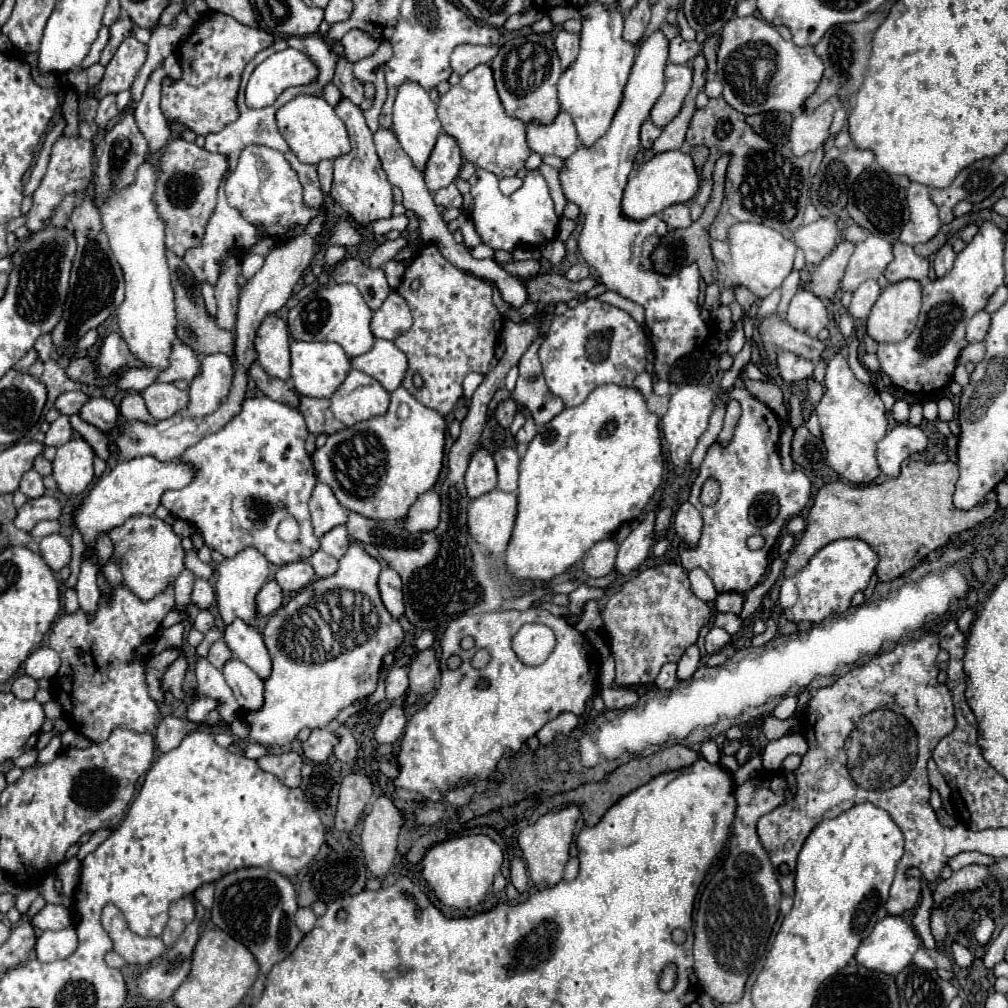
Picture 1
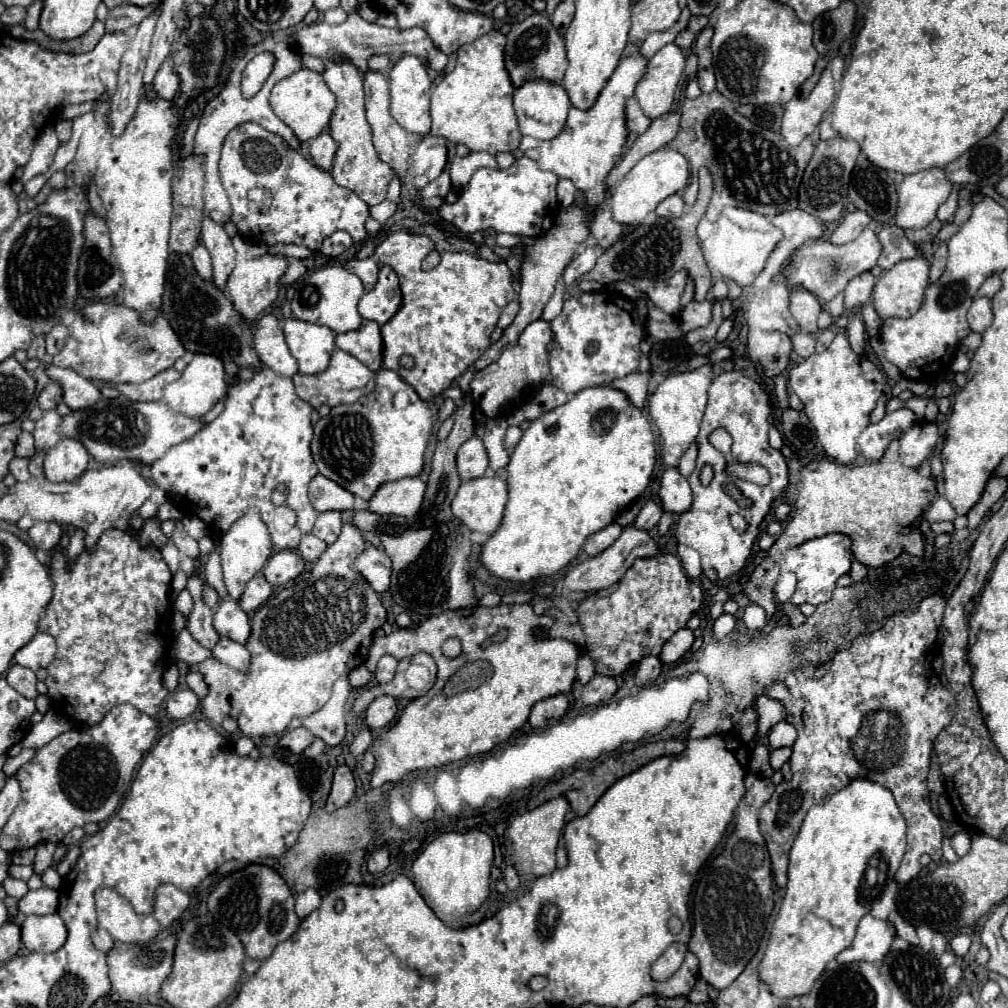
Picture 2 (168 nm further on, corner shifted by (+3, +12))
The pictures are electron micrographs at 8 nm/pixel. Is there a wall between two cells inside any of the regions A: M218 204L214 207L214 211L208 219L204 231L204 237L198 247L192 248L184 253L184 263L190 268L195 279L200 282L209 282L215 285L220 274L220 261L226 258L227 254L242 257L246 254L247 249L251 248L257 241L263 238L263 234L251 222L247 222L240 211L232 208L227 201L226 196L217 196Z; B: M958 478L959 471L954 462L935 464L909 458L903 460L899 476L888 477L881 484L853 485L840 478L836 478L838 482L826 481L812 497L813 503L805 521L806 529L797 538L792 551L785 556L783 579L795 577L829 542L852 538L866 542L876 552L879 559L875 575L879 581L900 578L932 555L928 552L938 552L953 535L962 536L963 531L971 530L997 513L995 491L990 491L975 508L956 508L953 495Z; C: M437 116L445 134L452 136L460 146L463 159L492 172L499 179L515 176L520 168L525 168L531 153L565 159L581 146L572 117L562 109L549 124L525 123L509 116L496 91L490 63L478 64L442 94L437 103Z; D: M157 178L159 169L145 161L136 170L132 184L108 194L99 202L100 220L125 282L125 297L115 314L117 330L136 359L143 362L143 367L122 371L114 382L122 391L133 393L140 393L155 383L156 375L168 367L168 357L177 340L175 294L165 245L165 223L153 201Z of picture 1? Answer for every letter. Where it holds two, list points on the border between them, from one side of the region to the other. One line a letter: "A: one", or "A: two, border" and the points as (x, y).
A: one
B: one
C: two, border (525, 123), (525, 139), (531, 152)
D: one

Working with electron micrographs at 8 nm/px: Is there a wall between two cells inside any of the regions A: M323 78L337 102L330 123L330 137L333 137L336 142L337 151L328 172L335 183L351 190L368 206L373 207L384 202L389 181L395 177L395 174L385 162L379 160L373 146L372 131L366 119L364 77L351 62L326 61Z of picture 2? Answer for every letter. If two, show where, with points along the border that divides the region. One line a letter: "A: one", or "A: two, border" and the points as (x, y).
A: one

